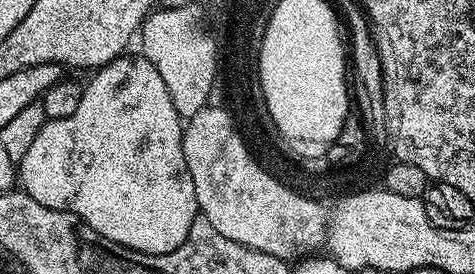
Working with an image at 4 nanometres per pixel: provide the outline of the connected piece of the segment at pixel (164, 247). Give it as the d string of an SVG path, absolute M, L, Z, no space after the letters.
M142 54L132 55L122 55L91 73L92 81L84 84L82 102L78 102L78 110L74 110L70 118L58 118L45 122L42 130L38 130L38 138L34 138L34 143L30 146L30 151L26 153L26 158L18 161L18 180L23 191L28 192L30 198L34 198L34 202L42 202L42 206L50 206L54 210L74 214L79 220L86 222L86 226L102 234L102 238L110 238L110 242L118 242L136 252L157 256L173 252L178 246L182 246L186 234L190 234L190 226L198 218L198 209L194 182L186 166L186 154L182 154L182 142L184 141L182 117L178 114L178 110L174 110L174 102L170 102L170 90L166 90L166 82L162 82L158 70L154 70L154 66L150 66L150 62Z

